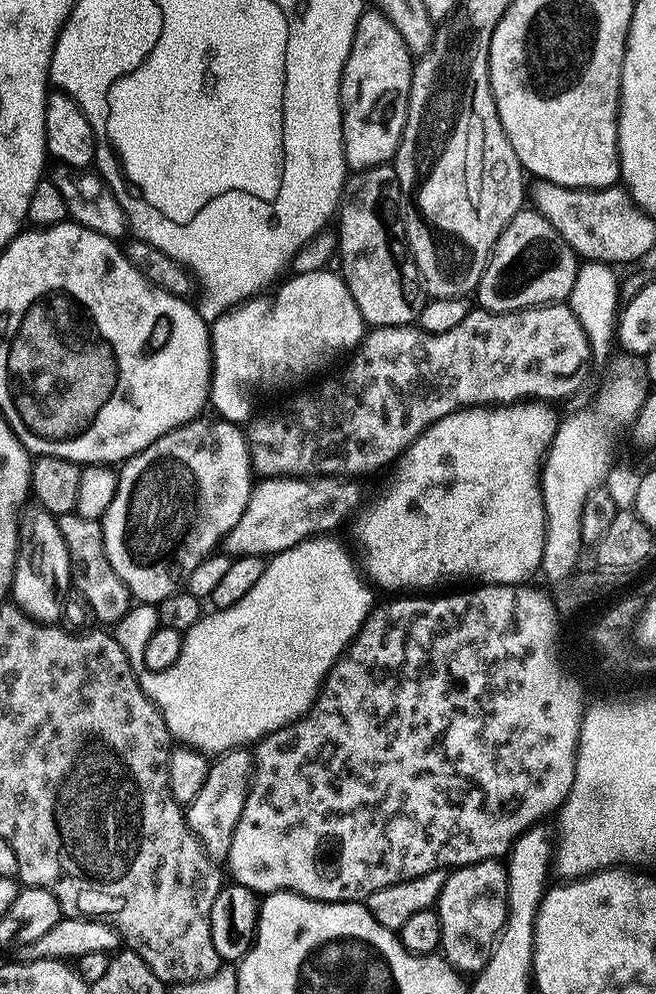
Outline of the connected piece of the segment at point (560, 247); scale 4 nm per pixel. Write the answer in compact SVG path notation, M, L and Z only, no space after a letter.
M525 206L518 214L514 214L514 218L510 218L483 265L484 273L481 274L480 285L476 288L476 300L480 303L477 305L485 312L523 312L525 308L538 308L567 301L574 289L575 276L580 265L576 252L562 238L562 234L558 234L558 230L554 230L554 226L546 222L541 212Z

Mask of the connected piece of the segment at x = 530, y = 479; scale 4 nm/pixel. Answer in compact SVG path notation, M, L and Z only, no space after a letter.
M538 402L535 404L516 404L513 406L498 407L498 406L478 406L474 409L461 409L454 415L442 418L438 423L434 423L413 442L407 452L402 457L400 472L401 476L392 484L392 492L378 505L370 509L364 516L364 521L360 524L360 540L364 543L364 556L368 559L367 575L377 580L384 588L409 588L407 591L412 594L420 594L425 590L436 590L439 584L444 584L449 580L452 586L456 586L459 580L465 580L465 585L479 586L481 584L524 584L527 581L527 576L537 575L540 563L542 562L542 554L544 553L544 543L546 542L546 510L544 509L544 491L540 489L540 478L542 475L542 461L545 459L546 453L552 447L552 439L556 437L556 429L558 427L557 417L552 417L552 412L547 403Z

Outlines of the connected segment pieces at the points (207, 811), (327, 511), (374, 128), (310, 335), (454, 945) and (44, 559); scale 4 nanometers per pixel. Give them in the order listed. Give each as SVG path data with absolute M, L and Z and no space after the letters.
M243 747L219 753L209 767L208 777L202 784L202 790L198 790L198 794L186 808L188 825L204 841L209 856L213 858L227 857L234 838L234 830L242 818L242 810L252 790L254 756L248 751L247 747Z
M274 476L261 479L253 489L252 498L238 526L224 538L223 551L233 558L271 558L277 552L293 548L317 534L331 533L331 528L338 527L359 506L360 488L356 484L359 483L335 476Z
M365 7L363 14L358 18L358 26L354 30L354 42L350 46L350 54L346 58L346 66L342 70L340 79L344 162L349 169L376 170L379 164L386 162L388 164L401 151L400 139L406 126L413 67L412 51L406 46L406 42L402 42L402 34L394 30L394 22L390 22L390 18L386 18L386 14L382 14L379 8Z
M319 268L310 274L292 274L289 280L277 290L272 296L269 304L263 304L260 298L249 298L243 302L237 303L235 306L229 307L226 312L222 313L215 321L210 324L210 335L212 337L212 387L210 389L211 407L216 407L215 415L225 420L231 420L233 424L243 425L244 420L251 421L252 403L256 400L256 395L260 391L276 392L279 388L288 388L291 384L300 384L307 376L316 376L323 368L328 368L335 362L339 356L347 357L349 354L355 353L357 349L364 343L366 337L366 325L362 314L358 310L358 306L354 306L354 298L350 294L350 290L346 286L344 277L339 271L329 270L328 268Z
M483 860L473 864L463 864L445 879L440 891L440 899L436 901L434 908L440 914L440 925L442 926L440 948L444 959L461 974L480 973L491 957L492 950L489 946L496 943L508 917L507 867L500 860Z
M36 502L20 515L20 542L16 545L16 569L11 597L41 622L56 622L64 615L64 600L73 583L72 563L60 529L60 521Z

